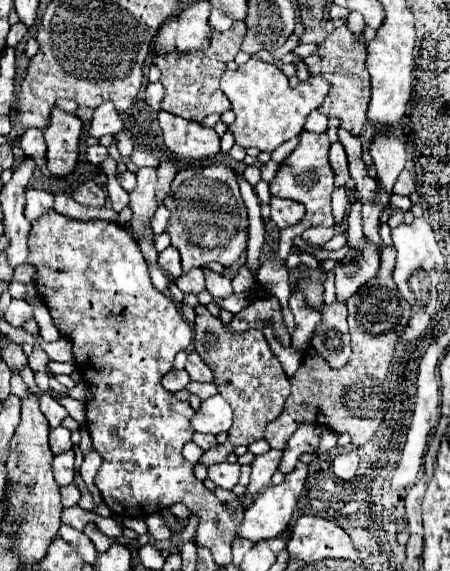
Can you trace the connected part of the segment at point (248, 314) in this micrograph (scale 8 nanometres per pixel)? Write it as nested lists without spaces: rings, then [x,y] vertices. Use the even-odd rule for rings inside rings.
[[[266,297],[266,299],[252,299],[252,303],[240,311],[238,315],[234,315],[230,327],[236,331],[244,331],[244,329],[262,329],[266,325],[266,321],[272,321],[274,333],[276,337],[284,337],[286,345],[290,343],[290,335],[282,323],[282,313],[280,313],[280,303],[276,297]]]

